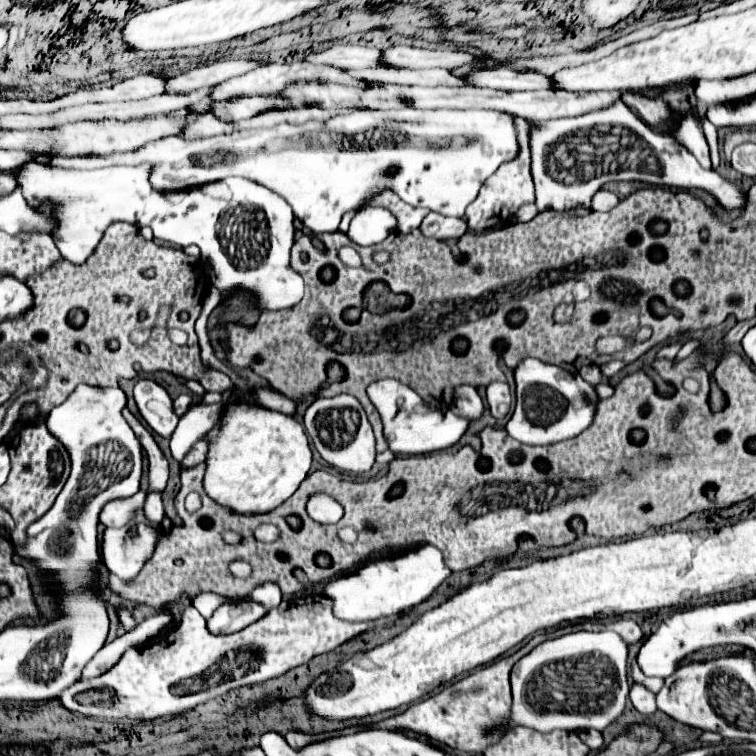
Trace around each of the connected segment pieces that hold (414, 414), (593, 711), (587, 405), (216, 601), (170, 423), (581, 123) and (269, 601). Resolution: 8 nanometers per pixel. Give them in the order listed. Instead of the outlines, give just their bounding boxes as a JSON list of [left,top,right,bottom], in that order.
[[367,379,469,455],[505,631,629,733],[507,359,599,445],[193,593,221,619],[133,379,179,437],[529,99,747,211],[250,581,283,607]]

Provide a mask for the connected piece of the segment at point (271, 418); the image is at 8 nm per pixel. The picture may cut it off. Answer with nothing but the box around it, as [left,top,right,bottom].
[203,399,311,515]

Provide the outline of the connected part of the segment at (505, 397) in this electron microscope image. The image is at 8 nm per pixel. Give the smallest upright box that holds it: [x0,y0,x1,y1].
[487,383,511,419]

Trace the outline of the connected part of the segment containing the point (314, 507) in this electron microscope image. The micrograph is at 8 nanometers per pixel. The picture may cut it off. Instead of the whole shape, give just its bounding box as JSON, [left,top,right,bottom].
[307,493,343,523]

